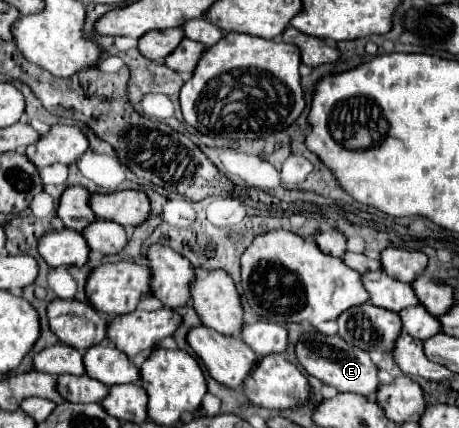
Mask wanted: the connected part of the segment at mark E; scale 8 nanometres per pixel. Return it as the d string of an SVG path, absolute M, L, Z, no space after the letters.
M320 332L304 334L302 340L296 342L296 358L310 376L334 386L338 392L358 392L362 396L370 396L378 388L378 368L370 360L368 352L350 346L340 336L326 336Z

